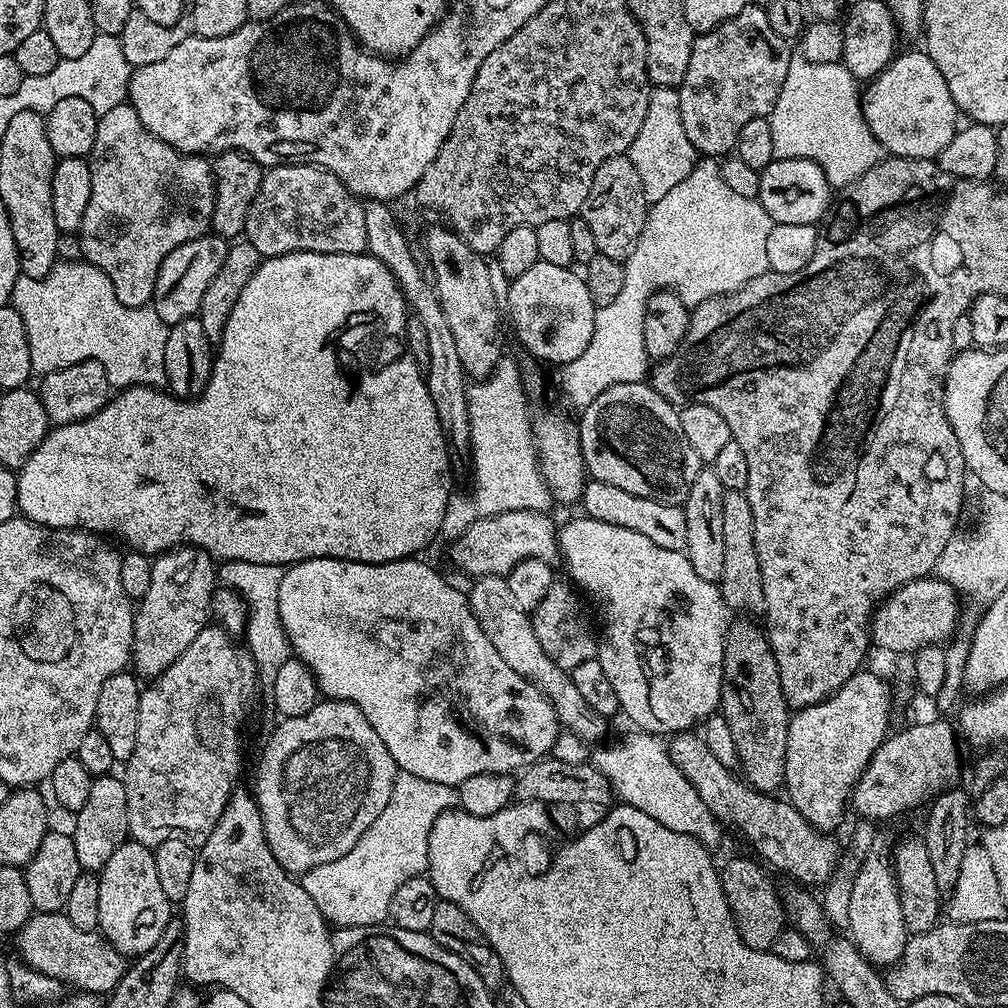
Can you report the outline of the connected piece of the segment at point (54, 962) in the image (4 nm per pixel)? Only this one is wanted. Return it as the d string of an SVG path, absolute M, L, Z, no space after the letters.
M36 912L15 933L19 959L38 970L59 980L61 985L73 984L73 989L97 994L111 994L124 976L126 957L99 931L78 930L74 922L63 912Z

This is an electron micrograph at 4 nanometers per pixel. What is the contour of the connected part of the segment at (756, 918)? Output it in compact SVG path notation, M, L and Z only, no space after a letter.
M736 856L733 860L726 861L720 868L720 881L734 922L738 926L738 934L742 934L742 942L746 942L746 946L754 950L766 952L772 949L774 940L786 927L786 913L781 893L778 888L776 892L775 882L768 877L769 869L763 863L752 860Z

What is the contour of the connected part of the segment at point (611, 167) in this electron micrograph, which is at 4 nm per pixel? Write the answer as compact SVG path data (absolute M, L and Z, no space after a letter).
M627 155L615 156L606 158L606 162L598 166L598 174L594 174L594 186L590 186L586 202L582 202L579 219L584 220L594 233L597 253L623 262L630 258L642 234L642 226L646 226L649 207L646 194L642 190L642 178L638 178L634 162L630 162Z

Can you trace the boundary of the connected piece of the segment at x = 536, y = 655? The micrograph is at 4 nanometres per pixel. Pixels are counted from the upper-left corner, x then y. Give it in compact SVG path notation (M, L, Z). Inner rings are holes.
M481 576L473 584L476 585L473 586L472 592L467 593L468 605L472 607L474 618L478 618L478 626L482 626L482 634L490 638L490 643L506 661L506 666L510 666L510 670L522 674L522 678L542 690L542 694L554 706L561 729L568 731L569 728L580 740L599 743L598 740L606 732L607 719L586 706L582 694L578 694L577 688L574 687L571 675L558 667L546 654L546 650L542 650L534 634L532 617L526 610L522 610L522 606L518 606L507 579L503 576Z

